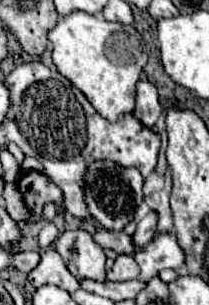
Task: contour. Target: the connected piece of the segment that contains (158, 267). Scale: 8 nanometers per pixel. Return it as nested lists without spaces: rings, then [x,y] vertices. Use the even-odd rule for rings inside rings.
[[[157,234],[143,254],[133,256],[141,268],[139,282],[149,282],[153,276],[157,276],[165,268],[173,268],[181,272],[183,268],[183,250],[179,250],[179,244],[175,242],[173,234]]]

